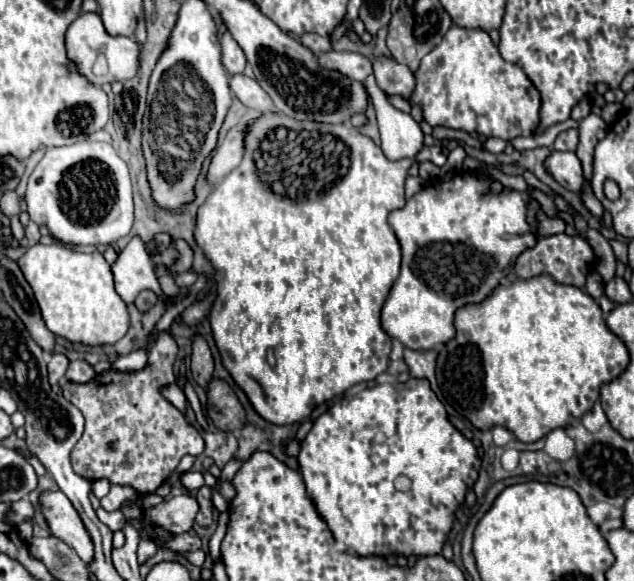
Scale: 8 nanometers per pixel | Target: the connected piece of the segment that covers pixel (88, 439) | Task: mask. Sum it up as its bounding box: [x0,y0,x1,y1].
[62,331,204,495]

